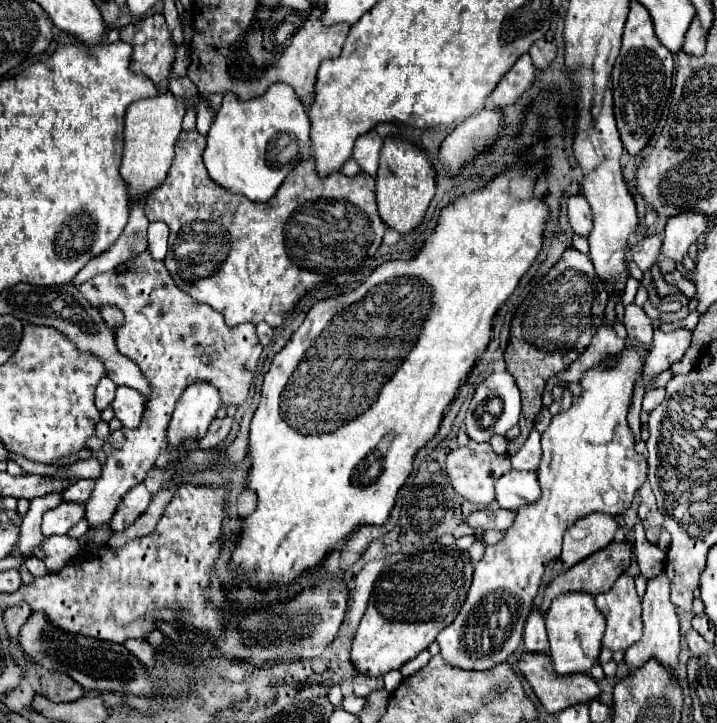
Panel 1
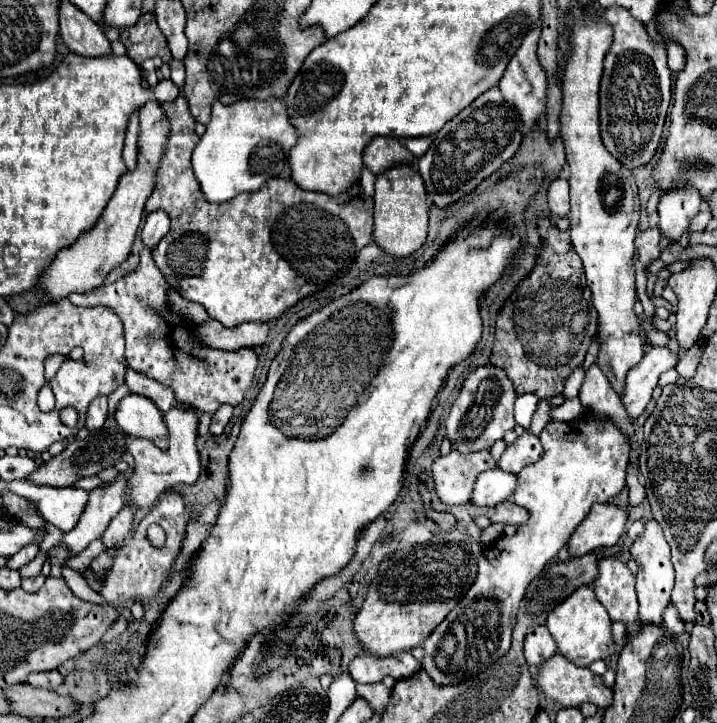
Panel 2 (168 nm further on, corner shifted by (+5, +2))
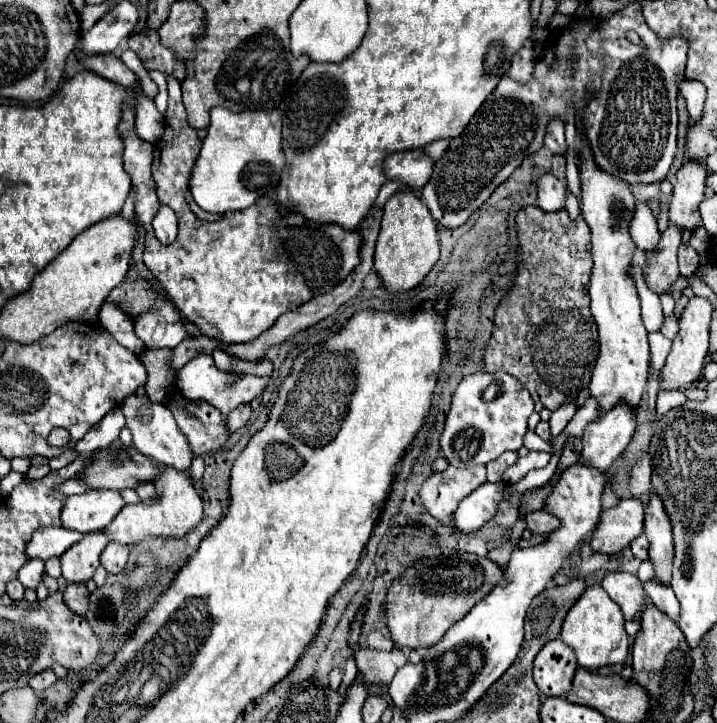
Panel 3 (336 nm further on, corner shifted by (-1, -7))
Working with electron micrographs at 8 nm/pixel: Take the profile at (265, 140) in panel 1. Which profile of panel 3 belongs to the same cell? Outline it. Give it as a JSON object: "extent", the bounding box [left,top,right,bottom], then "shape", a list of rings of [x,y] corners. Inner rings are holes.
{"extent":[190,108,286,214],"shape":[[[226,108],[210,110],[208,136],[202,142],[196,160],[190,192],[194,202],[212,214],[244,210],[260,196],[276,198],[278,182],[286,166],[282,152],[282,112],[230,112]]]}

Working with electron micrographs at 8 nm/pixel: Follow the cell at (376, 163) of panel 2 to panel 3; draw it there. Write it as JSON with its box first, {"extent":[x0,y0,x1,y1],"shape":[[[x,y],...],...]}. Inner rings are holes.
{"extent":[384,150,434,190],"shape":[[[422,150],[394,152],[384,160],[384,174],[388,180],[398,180],[412,190],[420,190],[430,180],[432,166],[434,162]]]}

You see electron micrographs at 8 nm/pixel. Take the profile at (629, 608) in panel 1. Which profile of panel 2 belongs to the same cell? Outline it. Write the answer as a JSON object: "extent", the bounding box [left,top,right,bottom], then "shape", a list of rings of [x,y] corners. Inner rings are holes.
{"extent":[594,557,639,625],"shape":[[[614,557],[600,559],[598,577],[594,581],[594,591],[600,603],[610,613],[612,621],[624,621],[634,625],[639,620],[636,577],[630,573],[626,563]]]}

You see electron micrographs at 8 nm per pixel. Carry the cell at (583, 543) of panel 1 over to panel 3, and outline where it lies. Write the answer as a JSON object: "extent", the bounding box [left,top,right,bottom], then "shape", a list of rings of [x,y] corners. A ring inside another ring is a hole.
{"extent":[592,498,644,554],"shape":[[[638,498],[620,500],[618,506],[602,512],[602,520],[592,534],[592,552],[618,554],[636,536],[642,534],[644,504]]]}

